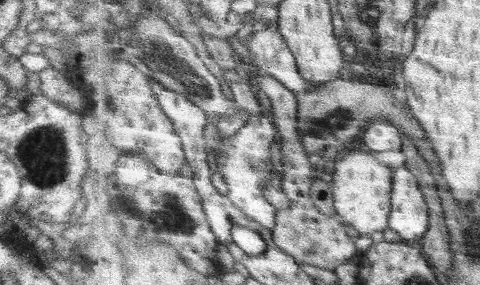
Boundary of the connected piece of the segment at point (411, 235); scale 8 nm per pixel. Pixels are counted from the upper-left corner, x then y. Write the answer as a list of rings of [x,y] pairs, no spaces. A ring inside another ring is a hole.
[[[405,166],[394,169],[394,185],[390,228],[399,232],[405,241],[424,237],[431,226],[430,208],[421,189],[420,180],[409,167]]]

